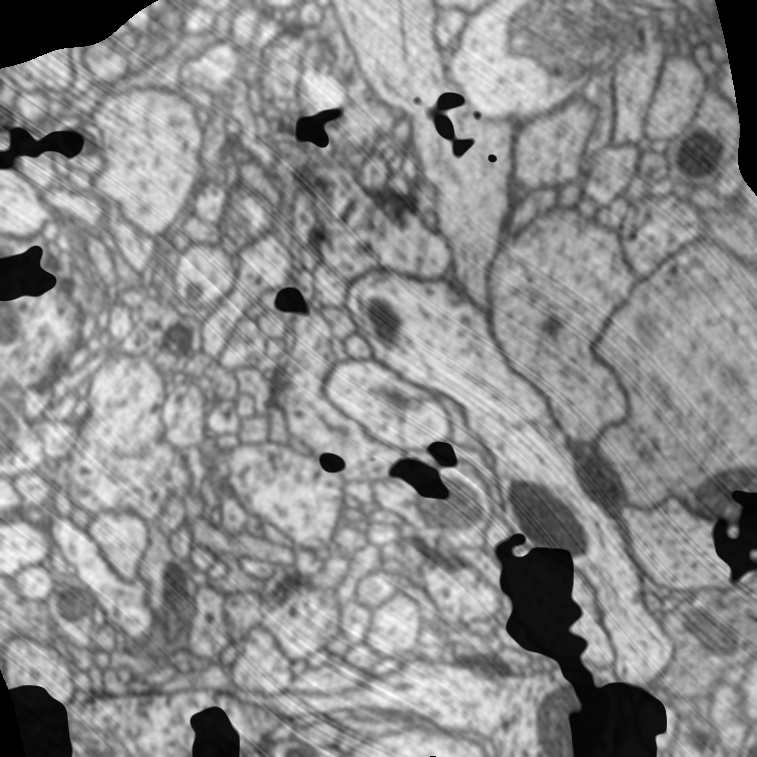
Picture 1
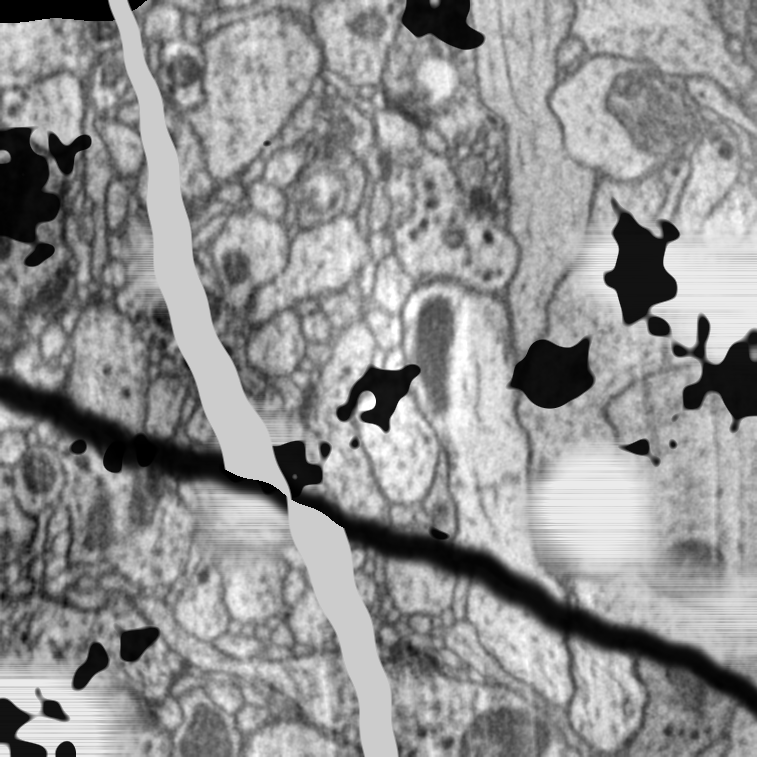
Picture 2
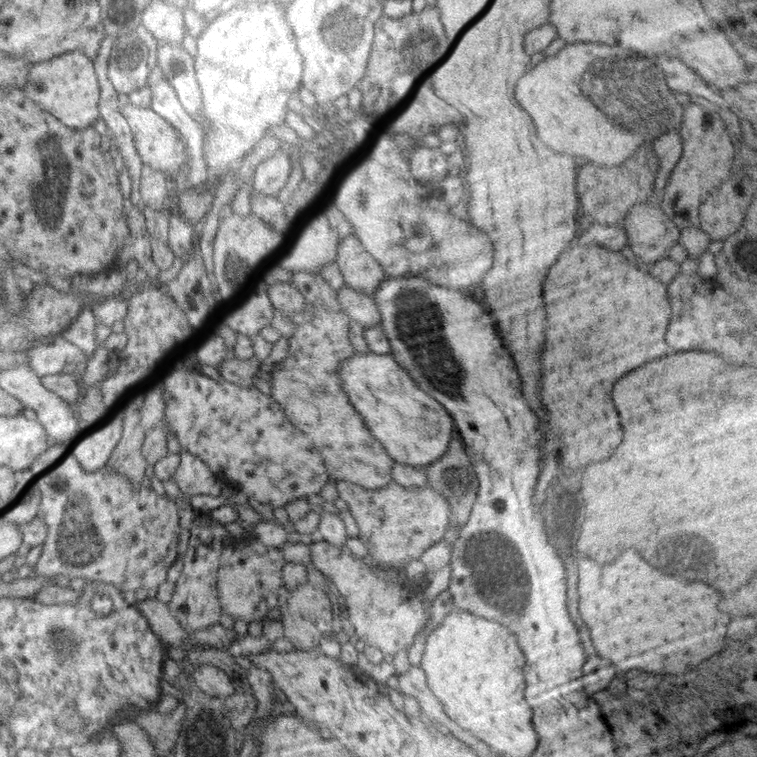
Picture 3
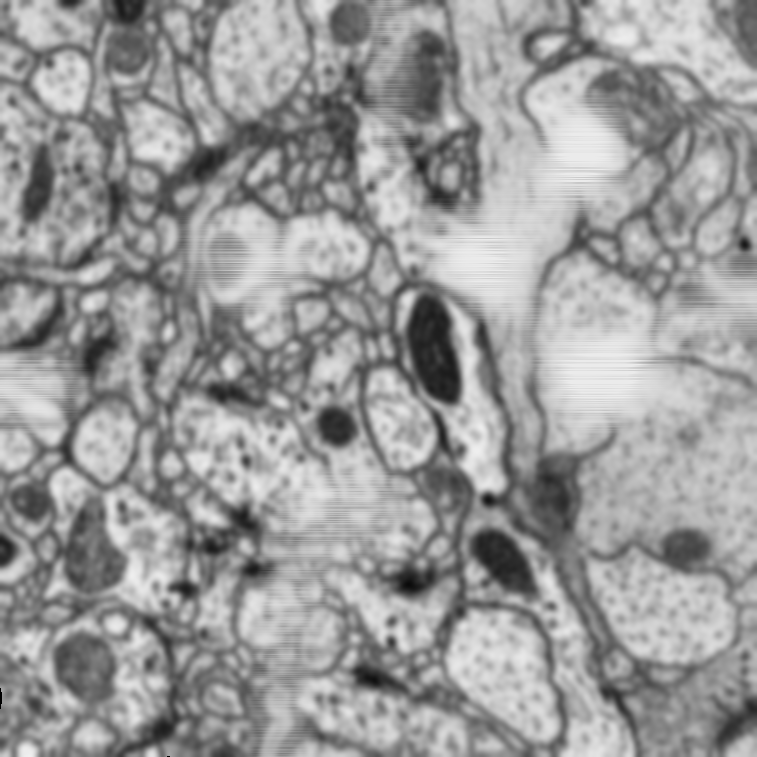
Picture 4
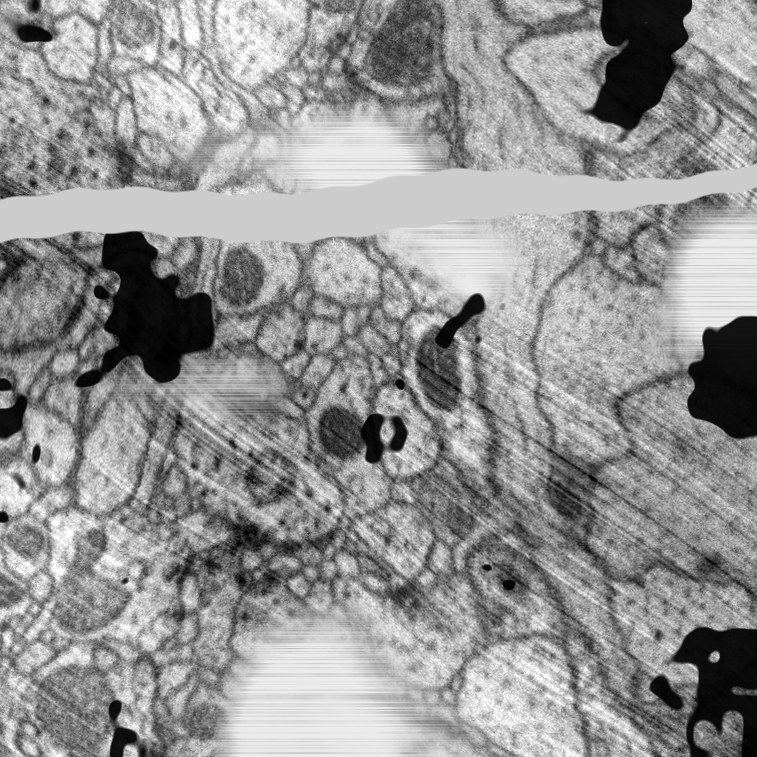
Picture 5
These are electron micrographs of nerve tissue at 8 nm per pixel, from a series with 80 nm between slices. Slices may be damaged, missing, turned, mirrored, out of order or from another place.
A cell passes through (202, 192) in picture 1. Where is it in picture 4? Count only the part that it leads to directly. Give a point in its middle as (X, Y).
(268, 166)

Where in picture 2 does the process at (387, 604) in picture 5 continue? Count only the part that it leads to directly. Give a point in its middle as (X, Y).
(416, 584)

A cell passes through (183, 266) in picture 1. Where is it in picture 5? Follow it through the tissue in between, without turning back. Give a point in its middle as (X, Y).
(255, 267)

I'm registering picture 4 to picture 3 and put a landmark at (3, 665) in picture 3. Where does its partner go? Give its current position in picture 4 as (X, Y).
(26, 685)

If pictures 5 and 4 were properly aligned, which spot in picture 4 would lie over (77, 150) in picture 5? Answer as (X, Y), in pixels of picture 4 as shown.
(65, 190)

